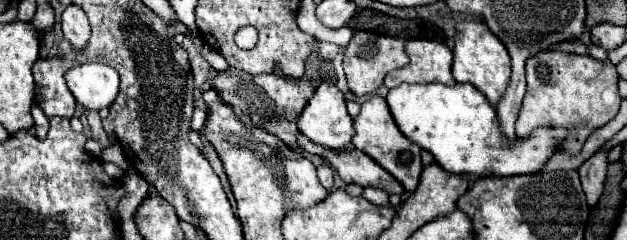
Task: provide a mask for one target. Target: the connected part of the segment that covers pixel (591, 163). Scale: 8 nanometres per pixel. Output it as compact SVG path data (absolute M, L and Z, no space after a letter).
M599 149L579 167L579 177L581 177L589 207L593 207L597 203L597 199L601 197L605 175L607 175L607 165L609 165L607 153L609 153L609 149Z

